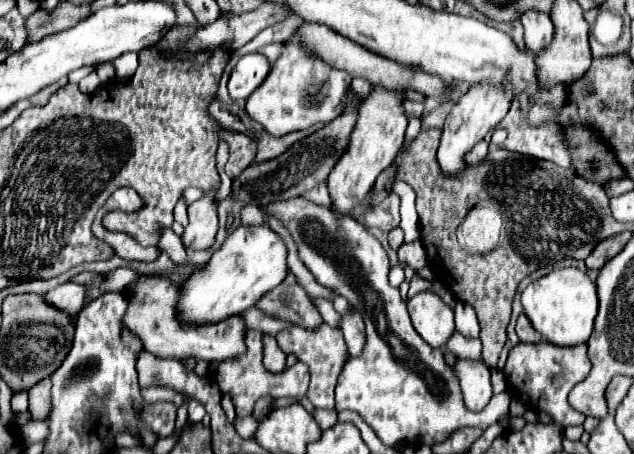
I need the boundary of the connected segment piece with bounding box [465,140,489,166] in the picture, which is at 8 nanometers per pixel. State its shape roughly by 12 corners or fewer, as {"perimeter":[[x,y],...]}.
{"perimeter":[[483,140],[465,156],[469,166],[481,164],[489,152],[489,144]]}

